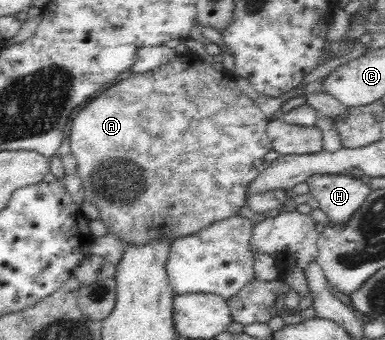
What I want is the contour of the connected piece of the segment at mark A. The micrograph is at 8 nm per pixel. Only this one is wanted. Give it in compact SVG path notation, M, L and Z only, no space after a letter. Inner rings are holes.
M196 54L176 55L169 63L152 69L152 71L131 74L128 79L108 86L107 90L95 95L71 117L68 134L71 137L72 155L77 157L76 176L81 179L81 183L84 185L85 199L99 208L100 219L107 226L108 233L115 234L125 244L147 243L147 239L153 239L157 235L159 239L170 237L170 239L176 240L179 237L193 235L211 223L235 216L235 213L248 199L245 196L247 183L258 174L260 168L258 163L266 153L271 151L272 142L266 133L269 123L267 115L263 114L255 100L250 99L239 90L234 79L235 75L227 69L221 72L216 71L209 63L200 60ZM159 223L166 223L166 230L161 230L160 234L161 224Z

